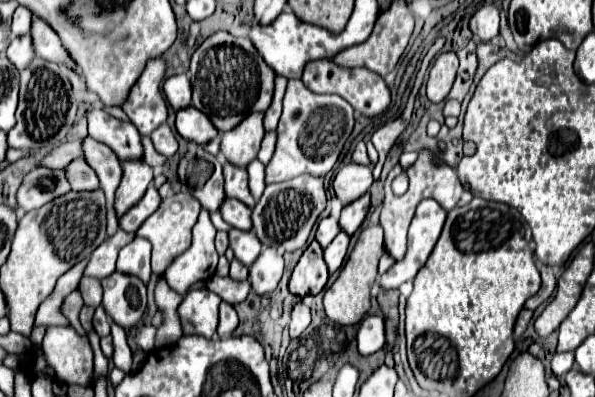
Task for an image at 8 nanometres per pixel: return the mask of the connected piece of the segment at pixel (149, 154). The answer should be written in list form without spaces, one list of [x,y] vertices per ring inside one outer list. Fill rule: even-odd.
[[[149,136],[142,137],[142,145],[144,147],[144,161],[154,169],[162,167],[166,158],[157,153]]]

